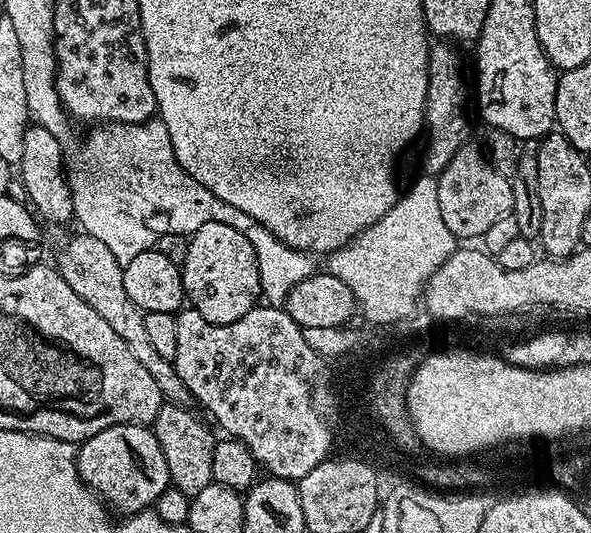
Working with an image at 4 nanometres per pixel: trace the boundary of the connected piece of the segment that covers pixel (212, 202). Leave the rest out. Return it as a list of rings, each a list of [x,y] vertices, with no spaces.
[[[155,116],[144,124],[128,124],[127,122],[107,122],[93,127],[94,130],[82,142],[78,150],[78,159],[74,166],[78,171],[72,174],[72,189],[74,191],[74,218],[79,222],[85,233],[100,240],[108,246],[109,251],[121,264],[131,262],[140,252],[153,250],[154,245],[166,233],[192,235],[200,228],[200,224],[219,222],[228,224],[228,228],[236,228],[236,232],[244,232],[248,236],[248,244],[254,246],[258,265],[264,268],[260,276],[261,297],[269,305],[281,307],[285,303],[288,292],[300,284],[309,274],[315,273],[315,259],[304,250],[297,250],[284,244],[272,232],[268,232],[248,212],[240,212],[240,208],[232,208],[232,204],[224,204],[204,184],[192,180],[180,168],[172,148],[172,136],[168,136],[168,128],[164,128],[161,118]]]

